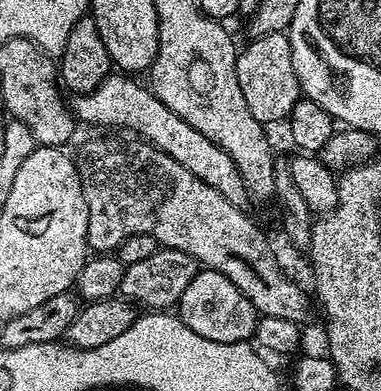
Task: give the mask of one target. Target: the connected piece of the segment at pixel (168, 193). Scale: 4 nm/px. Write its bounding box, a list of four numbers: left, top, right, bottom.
[76,133,310,325]

